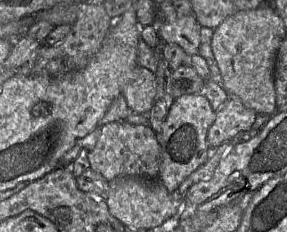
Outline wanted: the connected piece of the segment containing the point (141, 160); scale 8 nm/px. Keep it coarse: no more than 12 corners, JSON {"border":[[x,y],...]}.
{"border":[[149,125],[101,126],[90,169],[158,180],[161,147]]}

